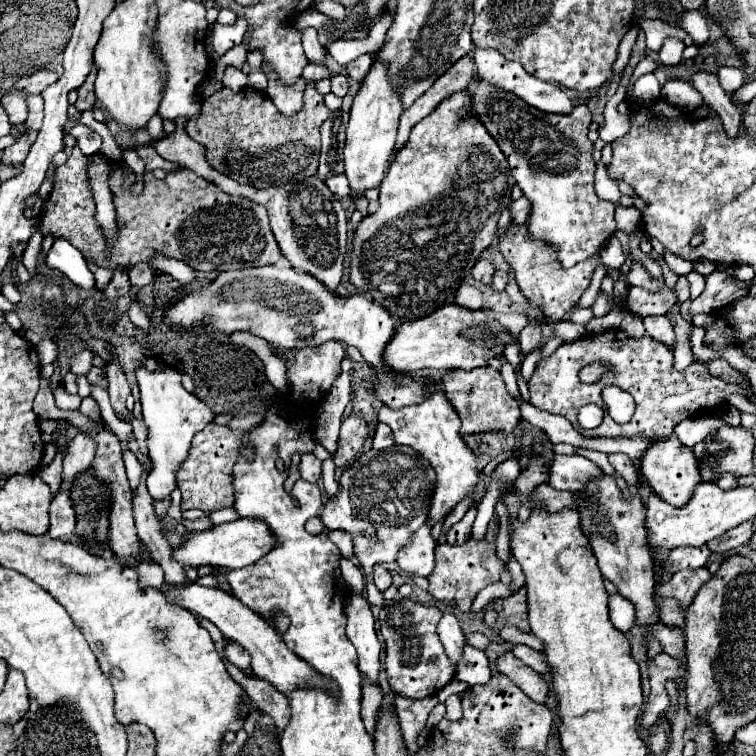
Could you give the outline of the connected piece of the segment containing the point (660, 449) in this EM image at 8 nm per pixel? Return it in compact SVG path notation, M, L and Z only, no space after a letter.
M674 434L664 442L650 442L650 446L642 452L638 460L640 460L640 474L644 476L646 484L672 506L684 506L686 500L690 500L694 488L700 484L700 472L692 448L684 446Z

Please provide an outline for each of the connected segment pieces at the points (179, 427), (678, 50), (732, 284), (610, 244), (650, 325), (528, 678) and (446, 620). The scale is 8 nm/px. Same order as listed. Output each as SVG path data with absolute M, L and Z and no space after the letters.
M144 366L136 370L140 394L142 394L142 414L144 414L144 424L148 428L148 456L152 460L152 470L148 474L148 492L152 498L168 498L174 488L178 488L178 468L182 468L188 450L190 450L190 440L192 436L202 430L208 422L212 422L214 412L202 404L194 394L184 390L180 384L182 374L166 368L162 372L148 372Z
M668 38L660 50L660 60L662 64L678 64L682 60L682 52L684 52L684 42L678 38Z
M714 270L706 276L706 288L704 292L692 300L690 314L696 316L700 312L712 312L722 306L732 304L734 300L740 300L748 294L748 286L736 278L732 278L724 270Z
M606 240L606 244L600 248L600 258L606 264L606 268L616 268L620 270L624 264L624 256L622 256L622 244L618 240Z
M648 316L648 318L644 318L644 328L646 328L648 336L654 336L656 340L660 340L662 344L672 348L674 328L672 328L670 320L666 320L666 316Z
M510 652L502 654L496 658L496 668L498 672L506 674L518 688L522 688L532 700L536 702L546 702L546 694L548 694L548 686L544 684L544 680L540 678L538 672L534 672L532 668L528 668L522 660L514 658Z
M444 614L440 624L438 624L438 636L442 640L442 646L446 650L448 660L458 666L462 660L462 650L464 650L464 634L458 626L458 618L454 614Z

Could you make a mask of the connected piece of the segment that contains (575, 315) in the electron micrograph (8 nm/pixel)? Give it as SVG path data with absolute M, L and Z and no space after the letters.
M572 308L572 316L570 316L570 320L576 322L576 324L586 326L586 322L588 322L592 316L594 316L594 314L592 314L590 308Z

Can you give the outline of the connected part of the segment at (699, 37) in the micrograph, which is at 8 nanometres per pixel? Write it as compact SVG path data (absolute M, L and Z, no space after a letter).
M698 10L684 12L682 22L680 22L678 26L684 28L684 30L692 36L694 44L698 44L698 46L708 40L708 26L706 26L706 20L704 20L702 12L698 12Z

